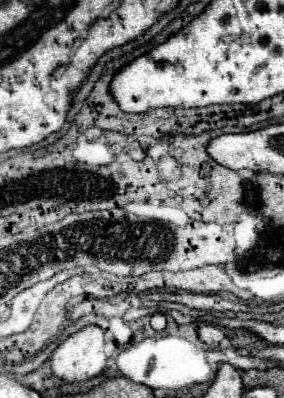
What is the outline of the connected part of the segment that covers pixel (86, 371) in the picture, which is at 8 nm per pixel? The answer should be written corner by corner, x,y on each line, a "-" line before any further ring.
98,325
72,333
52,353
52,373
64,381
92,379
104,371
104,365
104,331

